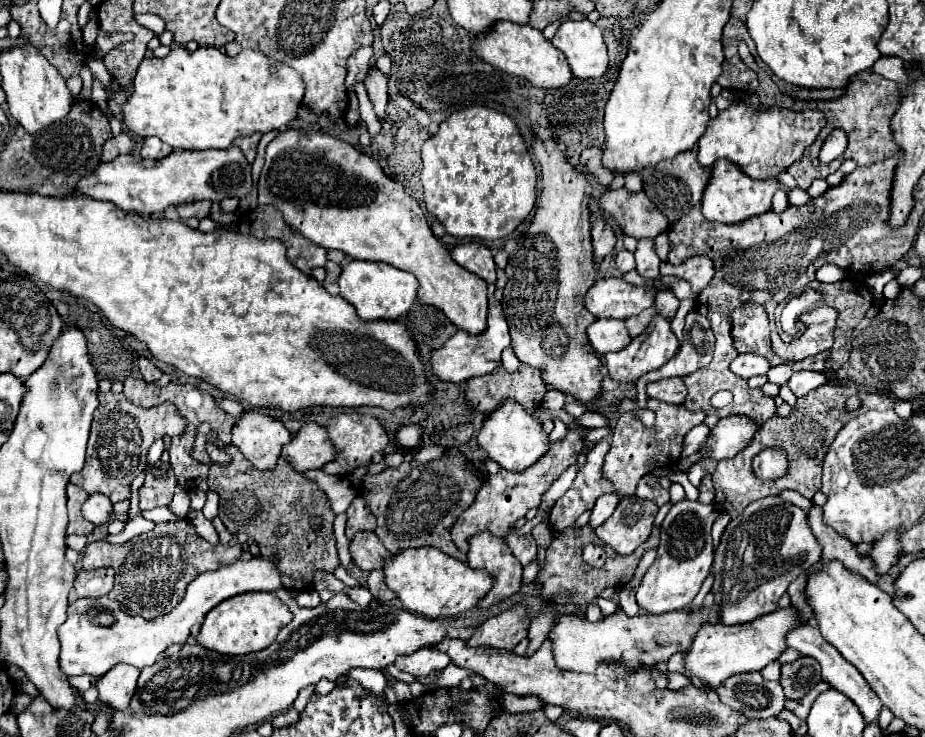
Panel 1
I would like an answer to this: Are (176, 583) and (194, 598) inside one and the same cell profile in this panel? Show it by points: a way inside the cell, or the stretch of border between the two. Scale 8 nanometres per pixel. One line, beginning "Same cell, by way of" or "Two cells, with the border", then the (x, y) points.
Two cells, with the border (156, 618), (164, 613), (171, 612), (179, 604), (184, 598), (187, 586), (200, 573), (215, 571), (220, 568)

